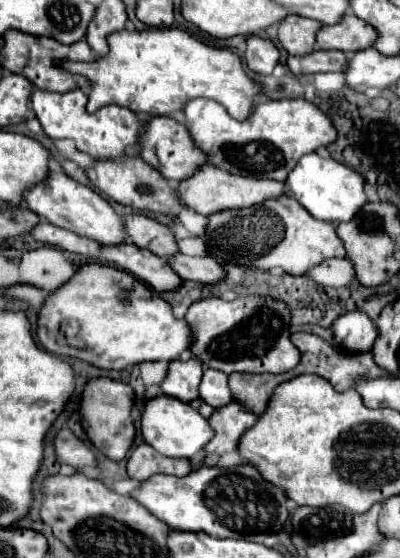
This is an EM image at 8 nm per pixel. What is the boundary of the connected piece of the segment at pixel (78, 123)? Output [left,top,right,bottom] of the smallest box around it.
[31,89,143,159]

